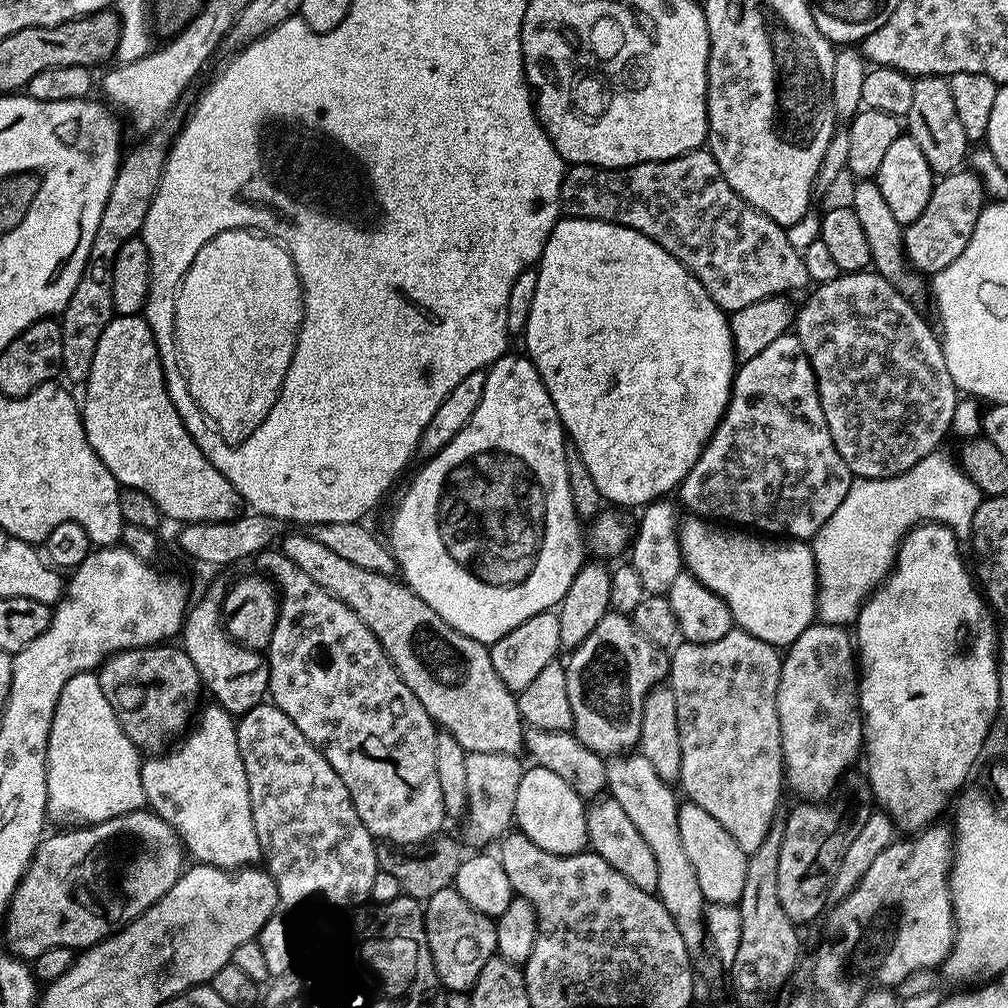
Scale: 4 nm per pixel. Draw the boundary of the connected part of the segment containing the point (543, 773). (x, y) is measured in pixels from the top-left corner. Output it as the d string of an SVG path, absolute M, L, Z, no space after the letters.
M532 766L525 771L522 782L518 782L515 827L524 832L530 842L542 846L542 850L563 856L585 851L589 847L587 817L585 801L570 786L566 786L558 774Z

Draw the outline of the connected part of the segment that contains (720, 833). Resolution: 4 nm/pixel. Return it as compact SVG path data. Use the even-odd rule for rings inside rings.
M691 802L681 803L678 810L678 831L682 833L682 847L694 865L698 877L698 886L702 890L705 901L713 904L739 905L742 898L742 885L746 883L746 866L748 853L726 834L726 829L714 822L713 816L706 814L702 806Z

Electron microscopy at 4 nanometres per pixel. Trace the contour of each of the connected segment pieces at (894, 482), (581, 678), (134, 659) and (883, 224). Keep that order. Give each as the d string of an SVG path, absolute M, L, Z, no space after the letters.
M937 450L922 458L909 472L899 472L890 478L853 479L842 506L830 514L827 525L812 537L810 543L816 563L816 615L821 624L848 626L855 621L865 600L884 583L896 563L896 551L908 535L909 528L918 524L942 524L951 529L959 540L972 535L973 518L982 499L978 486L955 463Z
M609 610L606 618L586 634L586 642L571 649L569 656L572 657L566 660L566 690L570 694L570 710L574 710L572 732L599 756L611 758L631 753L640 743L646 694L669 675L669 653L650 643L634 626L631 615Z
M172 646L116 652L98 669L106 702L110 702L122 730L140 750L160 750L165 747L168 736L179 737L188 719L189 722L193 719L192 707L196 704L196 695L202 692L198 670L194 670L194 662L190 662L183 647L168 647Z
M875 179L856 180L853 183L850 207L858 214L858 222L862 222L862 231L866 234L866 242L870 245L871 267L882 278L886 278L903 296L913 302L920 302L926 296L926 280L921 273L906 266L904 255L904 229L894 218L886 198L882 198L882 190Z

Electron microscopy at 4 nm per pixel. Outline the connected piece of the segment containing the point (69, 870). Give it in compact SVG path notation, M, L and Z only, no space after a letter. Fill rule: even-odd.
M151 810L131 812L106 822L56 831L60 832L53 836L45 835L41 839L28 863L28 869L14 890L12 901L8 904L8 915L2 920L7 951L25 962L35 960L42 950L50 950L50 946L83 950L107 940L112 933L120 931L143 912L150 910L150 906L161 900L186 871L186 849L180 836Z

